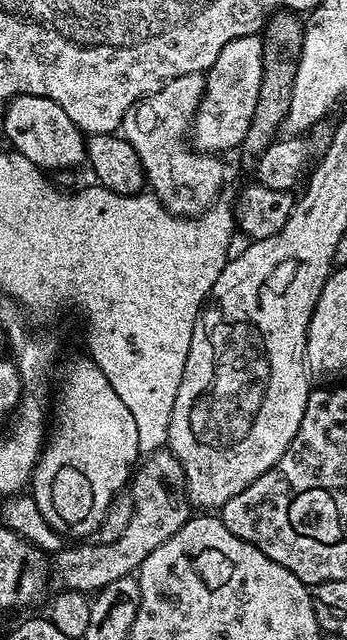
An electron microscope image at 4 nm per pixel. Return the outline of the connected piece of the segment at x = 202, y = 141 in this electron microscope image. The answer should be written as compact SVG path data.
M258 33L232 39L232 43L226 44L224 51L216 55L216 63L212 63L212 67L204 74L206 93L194 116L192 141L194 137L196 148L206 153L226 153L229 149L237 150L241 146L244 135L248 135L248 123L252 123L252 111L256 111L256 103L260 99L260 75L264 75L264 47Z

